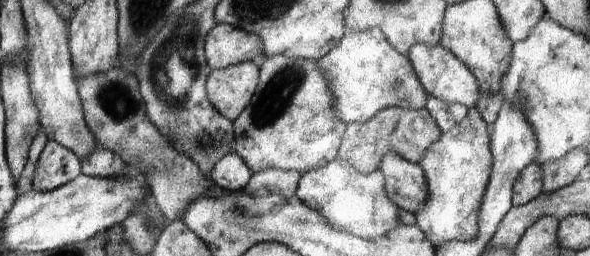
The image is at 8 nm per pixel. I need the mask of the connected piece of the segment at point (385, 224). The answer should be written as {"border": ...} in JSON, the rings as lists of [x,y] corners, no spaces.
{"border":[[[337,158],[320,170],[300,175],[295,196],[307,207],[318,211],[332,228],[360,238],[380,238],[400,225],[400,209],[388,197],[384,175],[378,169],[360,172]]]}

